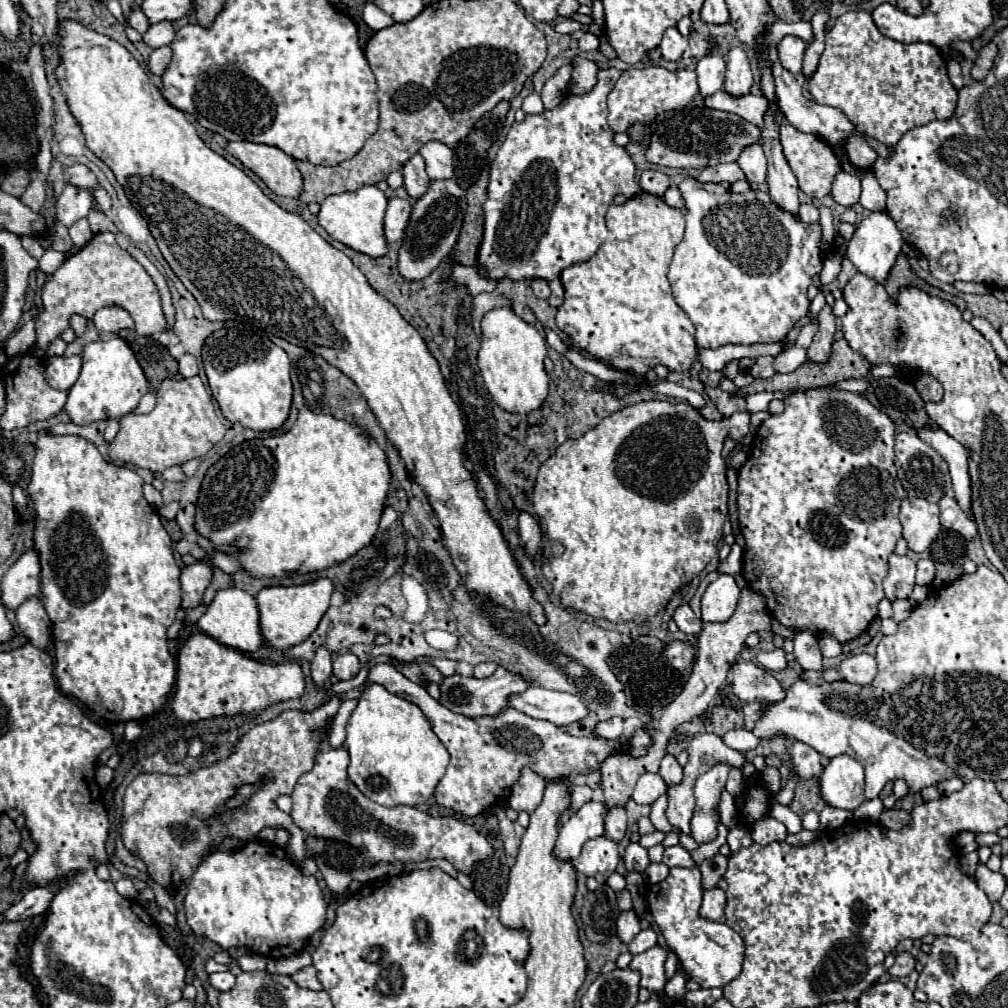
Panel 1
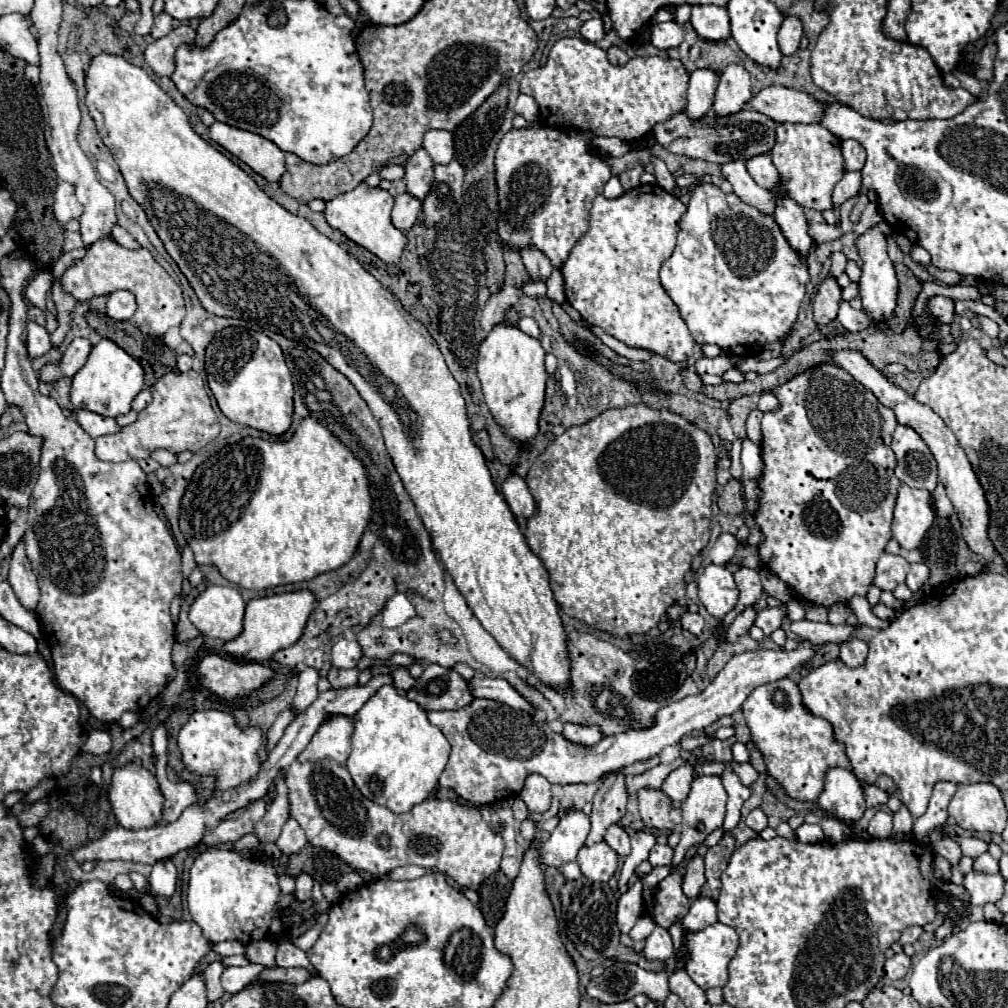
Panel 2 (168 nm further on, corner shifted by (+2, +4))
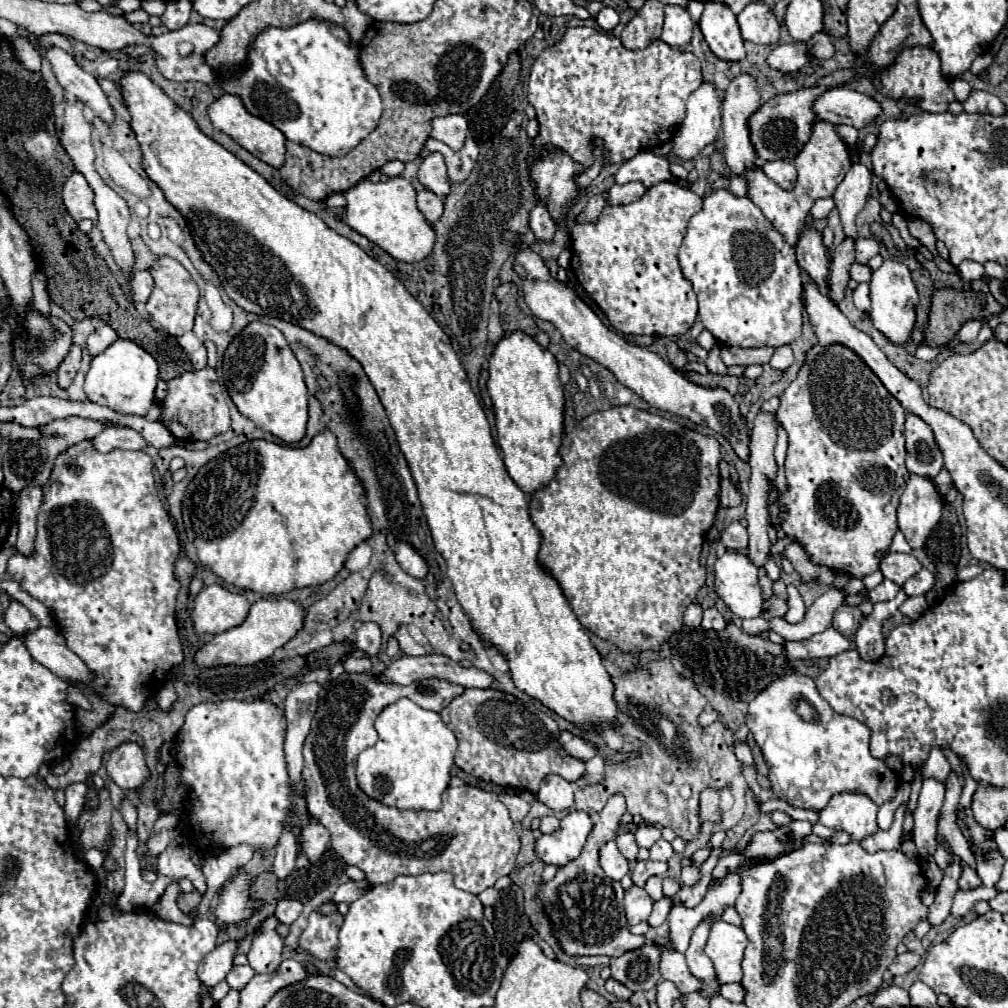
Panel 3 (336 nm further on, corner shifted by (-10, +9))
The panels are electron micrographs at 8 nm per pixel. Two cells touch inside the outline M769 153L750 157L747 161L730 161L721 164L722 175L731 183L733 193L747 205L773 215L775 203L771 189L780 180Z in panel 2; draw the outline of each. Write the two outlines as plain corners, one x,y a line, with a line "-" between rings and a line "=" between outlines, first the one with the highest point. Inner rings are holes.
769,153
750,157
745,161
748,174
756,181
763,190
775,189
776,182
780,180
779,171
776,170
=
730,161
721,166
724,179
731,183
733,193
740,197
741,201
756,207
762,213
773,215
775,203
771,191
759,188
756,181
748,174
745,161

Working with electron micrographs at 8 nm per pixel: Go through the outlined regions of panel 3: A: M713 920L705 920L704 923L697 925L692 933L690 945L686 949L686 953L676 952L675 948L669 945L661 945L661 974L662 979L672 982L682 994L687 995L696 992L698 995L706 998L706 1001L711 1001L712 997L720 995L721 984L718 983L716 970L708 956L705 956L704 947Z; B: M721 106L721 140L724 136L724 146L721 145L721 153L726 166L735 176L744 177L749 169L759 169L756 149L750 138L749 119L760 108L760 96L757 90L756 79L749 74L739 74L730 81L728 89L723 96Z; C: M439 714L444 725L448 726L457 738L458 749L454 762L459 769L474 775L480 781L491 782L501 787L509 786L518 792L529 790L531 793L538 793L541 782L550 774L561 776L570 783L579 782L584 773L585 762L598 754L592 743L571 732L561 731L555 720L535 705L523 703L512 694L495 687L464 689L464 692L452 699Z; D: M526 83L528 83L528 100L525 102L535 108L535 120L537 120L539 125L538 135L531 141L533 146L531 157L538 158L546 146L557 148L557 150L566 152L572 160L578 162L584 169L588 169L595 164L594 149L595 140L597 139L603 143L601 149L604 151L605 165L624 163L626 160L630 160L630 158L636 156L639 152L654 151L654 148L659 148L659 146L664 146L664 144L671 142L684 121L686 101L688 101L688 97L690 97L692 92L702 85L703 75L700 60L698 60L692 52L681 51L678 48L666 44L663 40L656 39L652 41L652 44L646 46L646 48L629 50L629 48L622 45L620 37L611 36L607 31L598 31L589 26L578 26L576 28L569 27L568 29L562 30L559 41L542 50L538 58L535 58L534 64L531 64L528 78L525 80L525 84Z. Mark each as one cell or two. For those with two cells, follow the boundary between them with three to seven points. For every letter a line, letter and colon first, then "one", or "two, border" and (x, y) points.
A: two, border (685, 953), (684, 958), (687, 969), (699, 981), (697, 993)
B: one
C: two, border (561, 731), (558, 737), (560, 747), (568, 755), (584, 762)
D: one

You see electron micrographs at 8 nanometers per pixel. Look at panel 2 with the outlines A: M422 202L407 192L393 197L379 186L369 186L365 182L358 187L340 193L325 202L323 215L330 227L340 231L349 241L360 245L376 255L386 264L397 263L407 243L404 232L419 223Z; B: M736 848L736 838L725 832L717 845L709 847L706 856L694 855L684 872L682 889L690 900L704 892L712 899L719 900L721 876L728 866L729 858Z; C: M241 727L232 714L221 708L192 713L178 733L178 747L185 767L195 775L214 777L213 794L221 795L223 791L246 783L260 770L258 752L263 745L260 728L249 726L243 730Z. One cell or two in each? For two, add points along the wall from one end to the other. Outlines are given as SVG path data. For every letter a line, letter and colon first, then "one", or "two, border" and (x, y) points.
A: two, border (394, 197), (390, 220), (403, 232)
B: two, border (704, 856), (704, 874), (705, 891)
C: one

